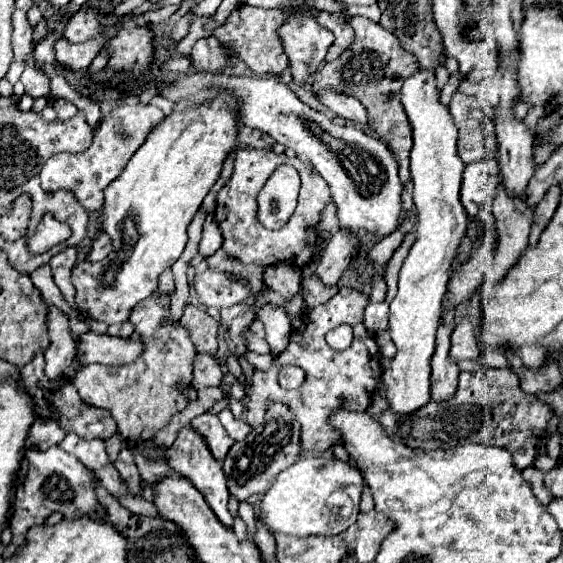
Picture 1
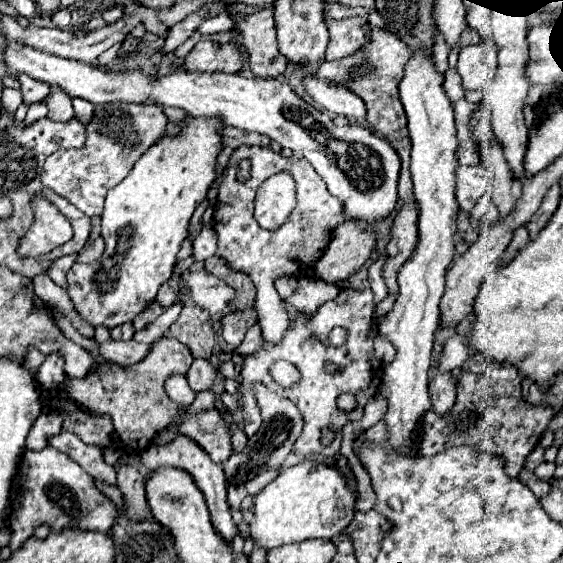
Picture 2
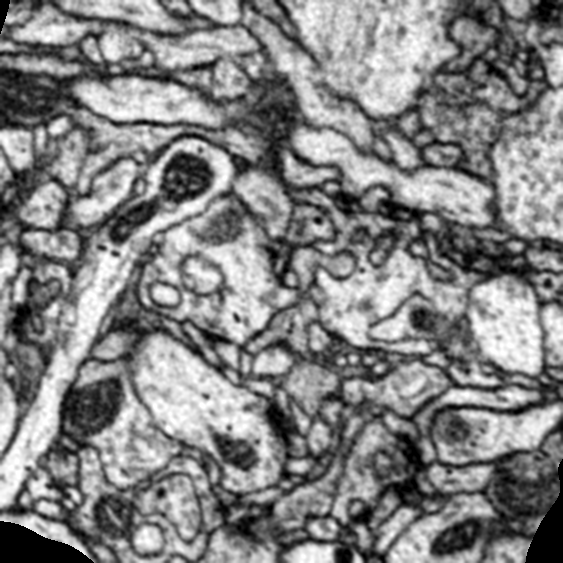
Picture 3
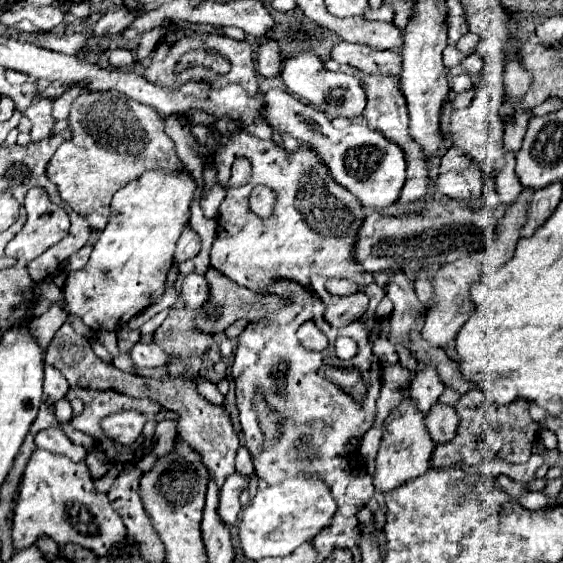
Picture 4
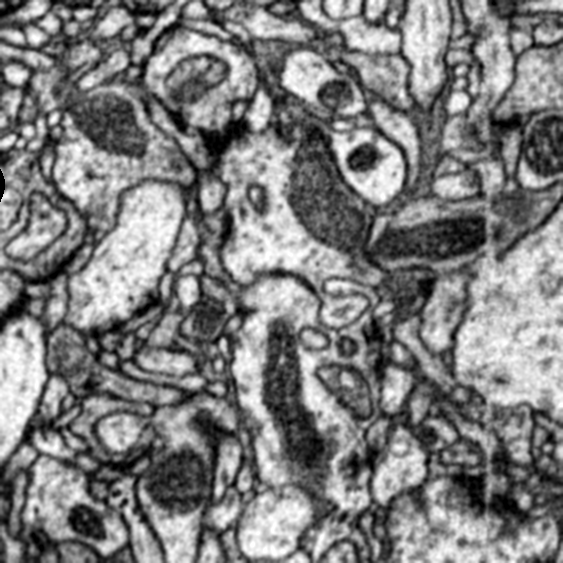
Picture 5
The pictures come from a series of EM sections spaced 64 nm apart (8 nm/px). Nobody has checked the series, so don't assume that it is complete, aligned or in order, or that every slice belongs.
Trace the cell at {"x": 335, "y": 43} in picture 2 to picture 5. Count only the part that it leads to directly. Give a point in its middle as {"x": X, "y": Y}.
{"x": 389, "y": 76}

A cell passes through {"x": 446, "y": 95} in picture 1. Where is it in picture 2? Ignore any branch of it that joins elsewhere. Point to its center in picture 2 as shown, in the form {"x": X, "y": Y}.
{"x": 453, "y": 84}

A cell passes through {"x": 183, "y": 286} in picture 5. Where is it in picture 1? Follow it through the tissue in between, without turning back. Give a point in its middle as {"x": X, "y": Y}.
{"x": 215, "y": 291}

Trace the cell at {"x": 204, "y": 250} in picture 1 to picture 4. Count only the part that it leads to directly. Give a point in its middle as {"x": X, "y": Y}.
{"x": 189, "y": 245}

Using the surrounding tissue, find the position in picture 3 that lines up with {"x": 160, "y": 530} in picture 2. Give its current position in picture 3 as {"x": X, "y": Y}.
{"x": 496, "y": 457}

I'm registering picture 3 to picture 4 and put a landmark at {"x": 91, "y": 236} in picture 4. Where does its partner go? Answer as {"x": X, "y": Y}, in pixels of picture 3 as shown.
{"x": 194, "y": 456}

